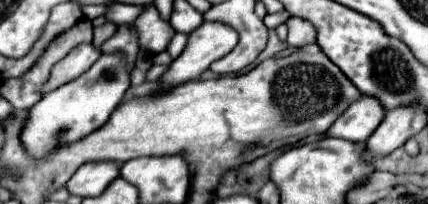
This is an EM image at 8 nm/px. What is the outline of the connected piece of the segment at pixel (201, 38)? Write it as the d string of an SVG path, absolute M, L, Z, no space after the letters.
M206 21L188 37L188 45L160 79L162 91L198 79L214 61L228 55L238 43L238 33L226 23Z

